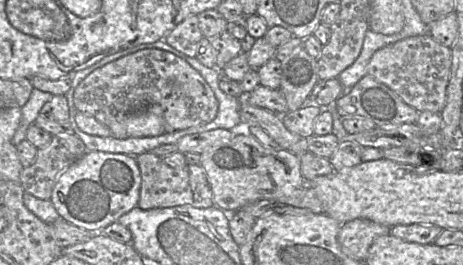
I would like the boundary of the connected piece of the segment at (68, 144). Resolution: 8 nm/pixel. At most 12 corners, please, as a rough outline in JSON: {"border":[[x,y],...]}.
{"border":[[75,133],[52,136],[23,167],[24,192],[50,201],[61,174],[87,152]]}

